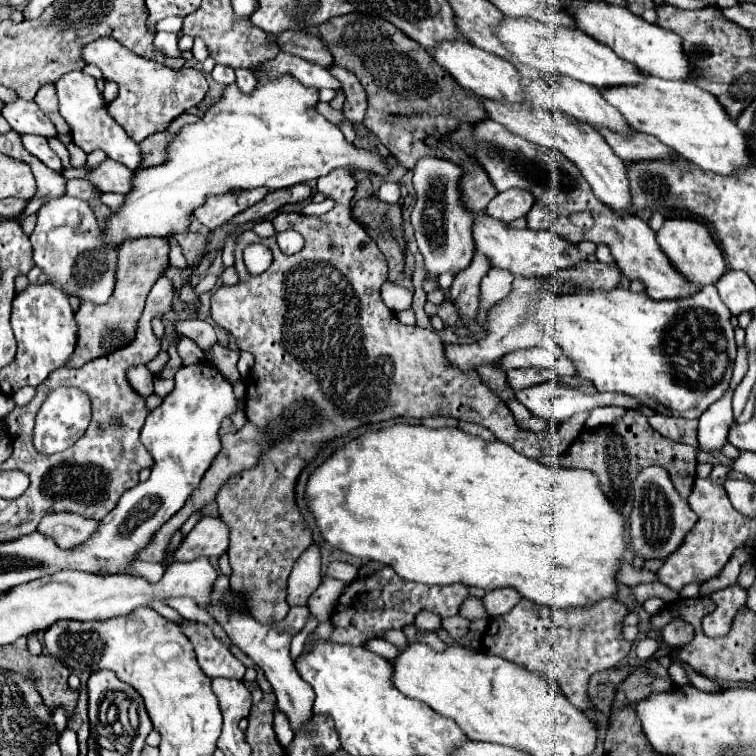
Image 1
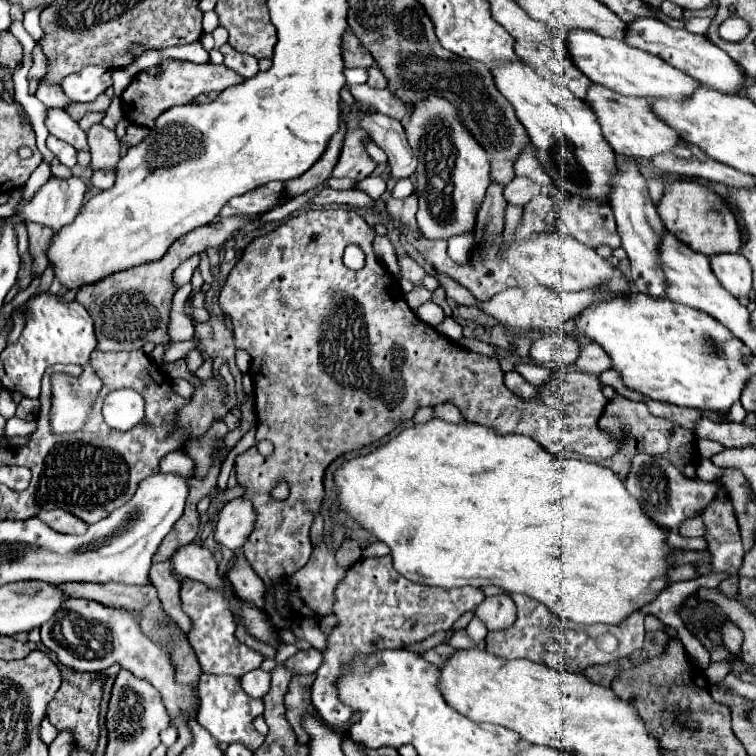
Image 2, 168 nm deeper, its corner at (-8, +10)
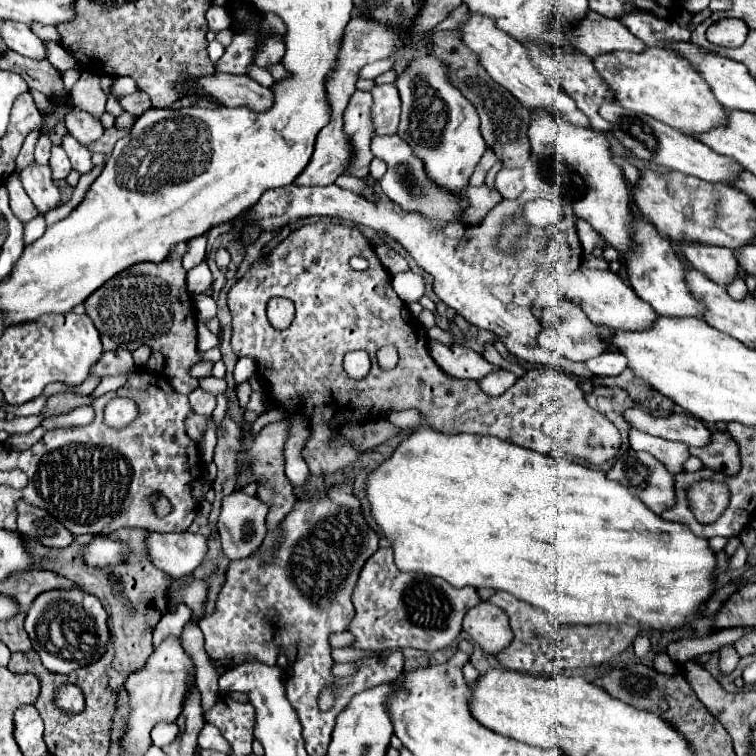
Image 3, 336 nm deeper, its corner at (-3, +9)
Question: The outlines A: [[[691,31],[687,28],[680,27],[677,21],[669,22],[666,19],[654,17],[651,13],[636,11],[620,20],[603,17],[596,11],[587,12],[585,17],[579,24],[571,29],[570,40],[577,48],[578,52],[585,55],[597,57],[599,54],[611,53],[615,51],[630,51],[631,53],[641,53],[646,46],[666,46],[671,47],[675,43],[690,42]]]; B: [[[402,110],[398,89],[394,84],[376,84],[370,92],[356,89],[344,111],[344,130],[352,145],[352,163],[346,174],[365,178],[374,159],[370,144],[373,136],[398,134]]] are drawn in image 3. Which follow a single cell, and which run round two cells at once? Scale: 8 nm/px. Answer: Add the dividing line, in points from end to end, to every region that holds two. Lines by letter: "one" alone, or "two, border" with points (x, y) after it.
A: two, border (620, 20), (633, 34), (645, 46)
B: two, border (370, 92), (372, 104), (369, 115), (371, 132), (374, 135)

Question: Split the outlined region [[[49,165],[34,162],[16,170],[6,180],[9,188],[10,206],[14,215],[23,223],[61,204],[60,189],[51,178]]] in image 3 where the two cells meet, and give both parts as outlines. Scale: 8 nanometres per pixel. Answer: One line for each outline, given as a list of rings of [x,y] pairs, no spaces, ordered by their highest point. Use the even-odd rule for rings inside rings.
[[[36,162],[16,170],[25,193],[41,216],[61,204],[60,189],[54,178],[51,178],[51,172],[49,165],[40,165]]]
[[[16,172],[8,177],[6,185],[9,188],[11,210],[21,222],[27,223],[40,215],[27,193],[25,193]]]

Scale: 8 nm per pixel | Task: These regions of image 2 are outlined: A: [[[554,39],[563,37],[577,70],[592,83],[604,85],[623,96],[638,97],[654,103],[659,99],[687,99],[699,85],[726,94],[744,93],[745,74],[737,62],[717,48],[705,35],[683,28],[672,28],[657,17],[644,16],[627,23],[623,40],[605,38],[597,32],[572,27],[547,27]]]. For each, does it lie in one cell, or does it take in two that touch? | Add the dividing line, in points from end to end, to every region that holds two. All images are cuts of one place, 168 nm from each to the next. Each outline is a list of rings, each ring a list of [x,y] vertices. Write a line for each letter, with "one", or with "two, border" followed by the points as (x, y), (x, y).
A: two, border (622, 41), (637, 49), (643, 49), (658, 55), (677, 69), (693, 77), (699, 84)

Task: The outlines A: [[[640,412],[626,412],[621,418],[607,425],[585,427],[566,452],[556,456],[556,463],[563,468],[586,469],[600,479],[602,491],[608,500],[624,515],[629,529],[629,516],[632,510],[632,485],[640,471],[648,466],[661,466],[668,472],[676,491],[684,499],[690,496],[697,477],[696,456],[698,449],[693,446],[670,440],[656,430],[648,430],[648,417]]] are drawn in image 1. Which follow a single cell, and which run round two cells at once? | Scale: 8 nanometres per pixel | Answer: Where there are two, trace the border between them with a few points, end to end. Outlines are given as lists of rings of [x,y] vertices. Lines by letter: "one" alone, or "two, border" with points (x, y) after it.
A: one

